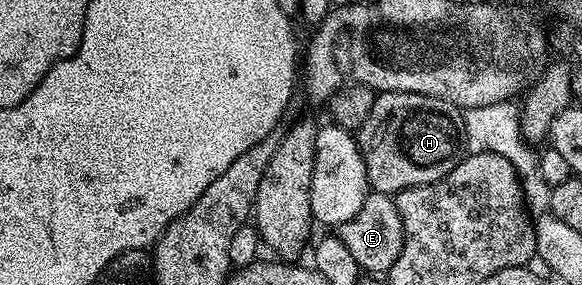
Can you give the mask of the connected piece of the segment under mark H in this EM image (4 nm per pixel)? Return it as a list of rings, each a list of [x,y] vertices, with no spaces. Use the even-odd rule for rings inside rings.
[[[380,92],[369,118],[357,130],[367,183],[374,191],[397,194],[418,184],[432,184],[458,166],[465,152],[464,113],[455,104],[416,92]]]

